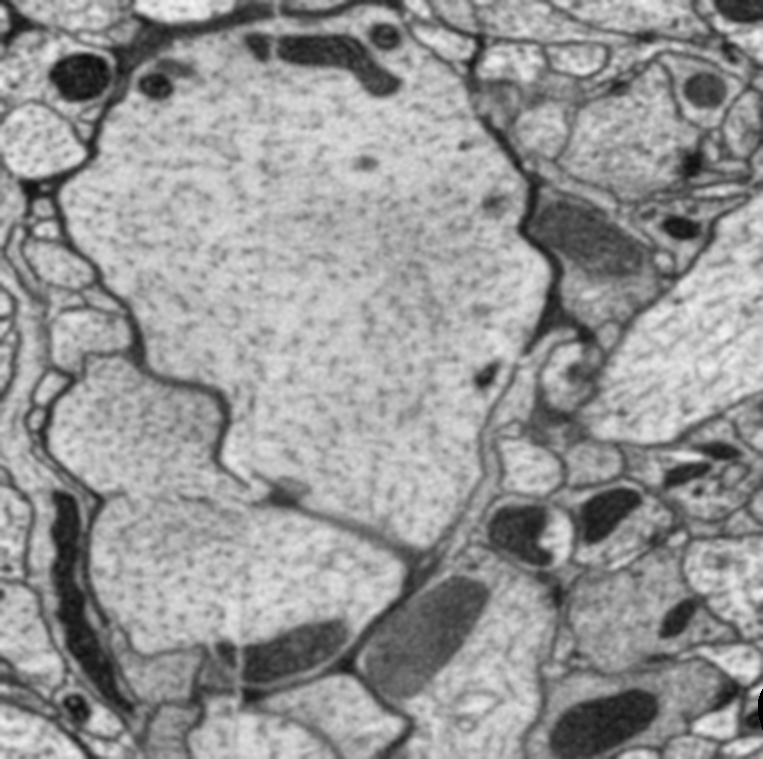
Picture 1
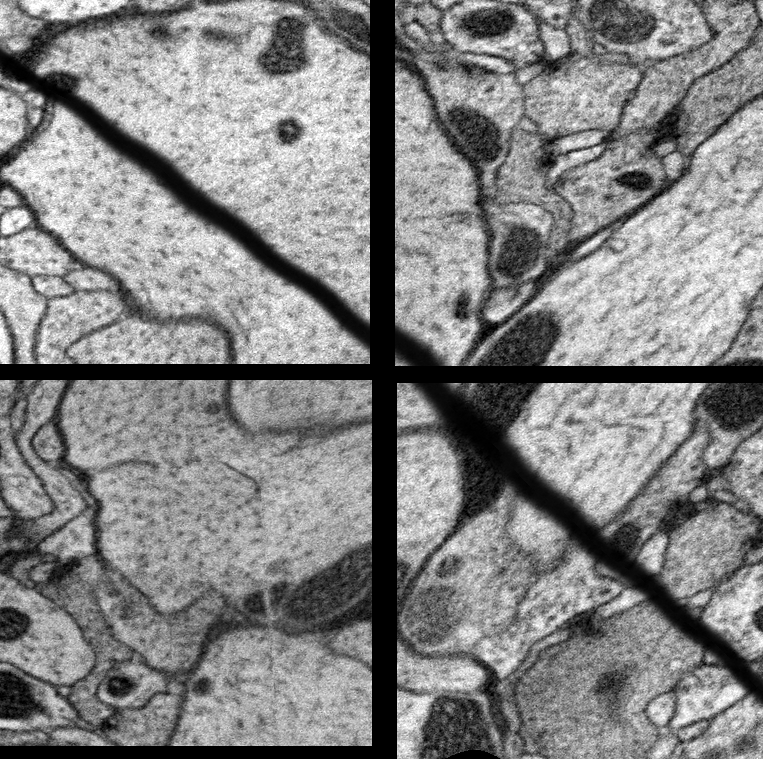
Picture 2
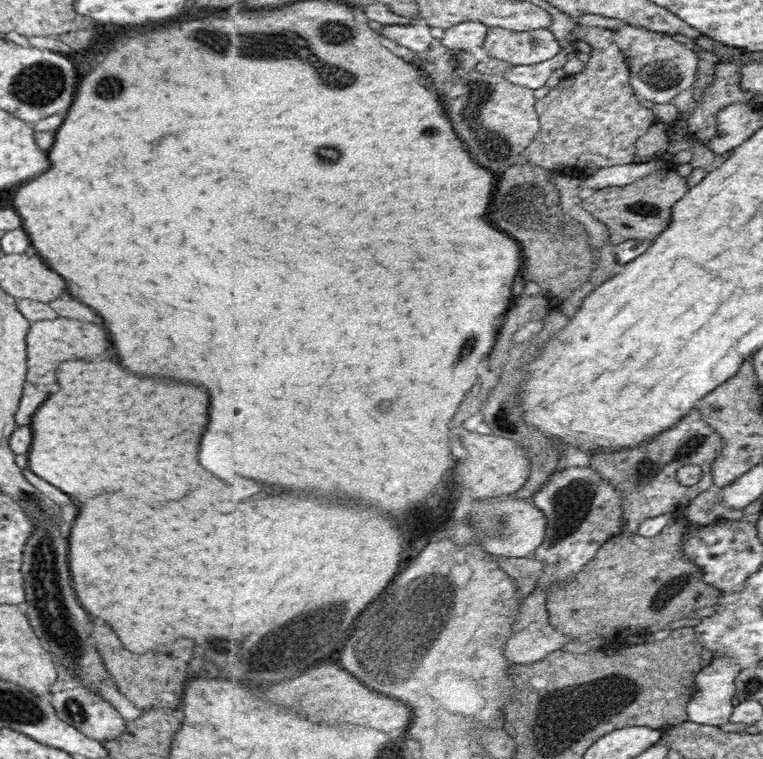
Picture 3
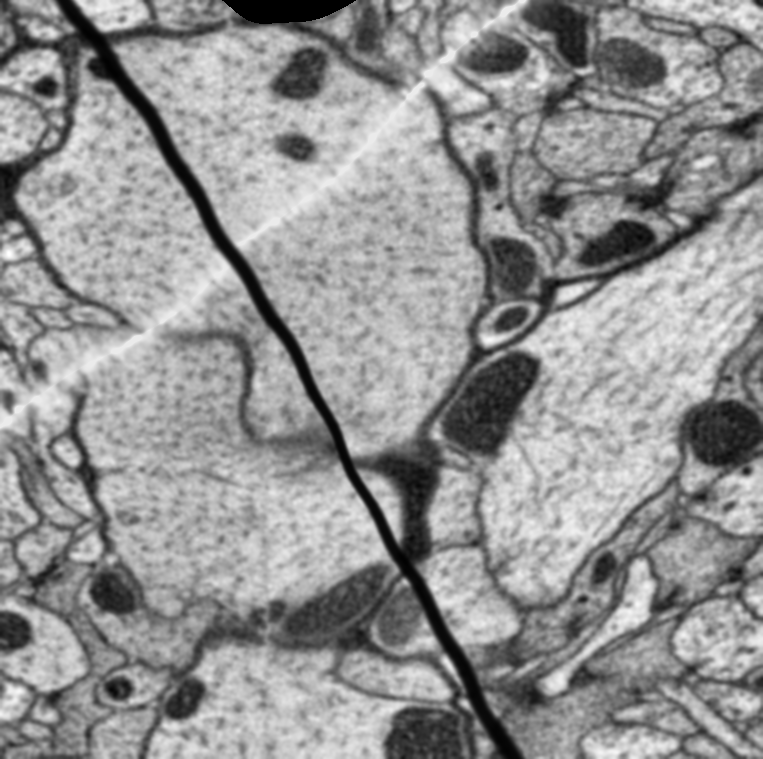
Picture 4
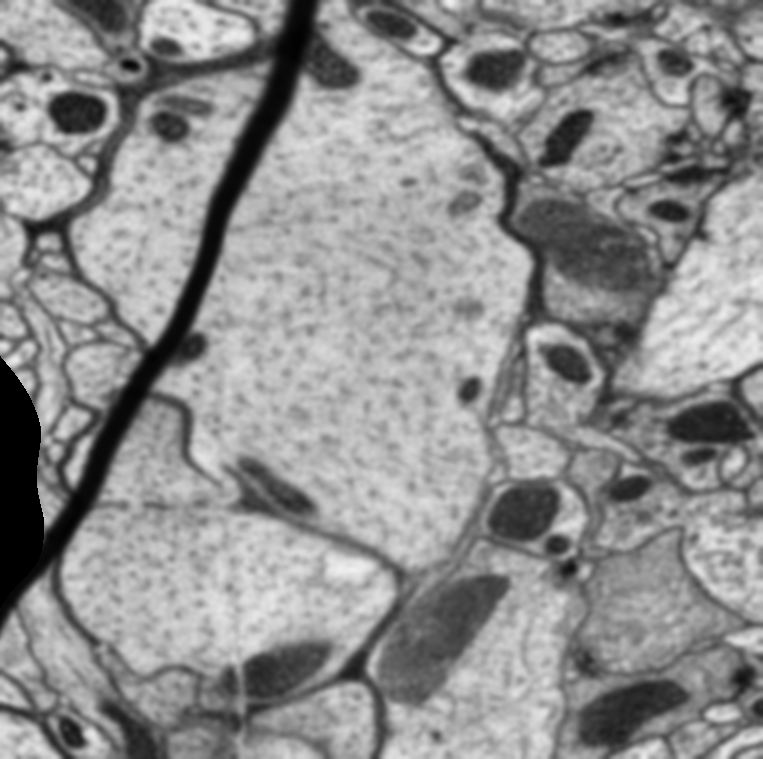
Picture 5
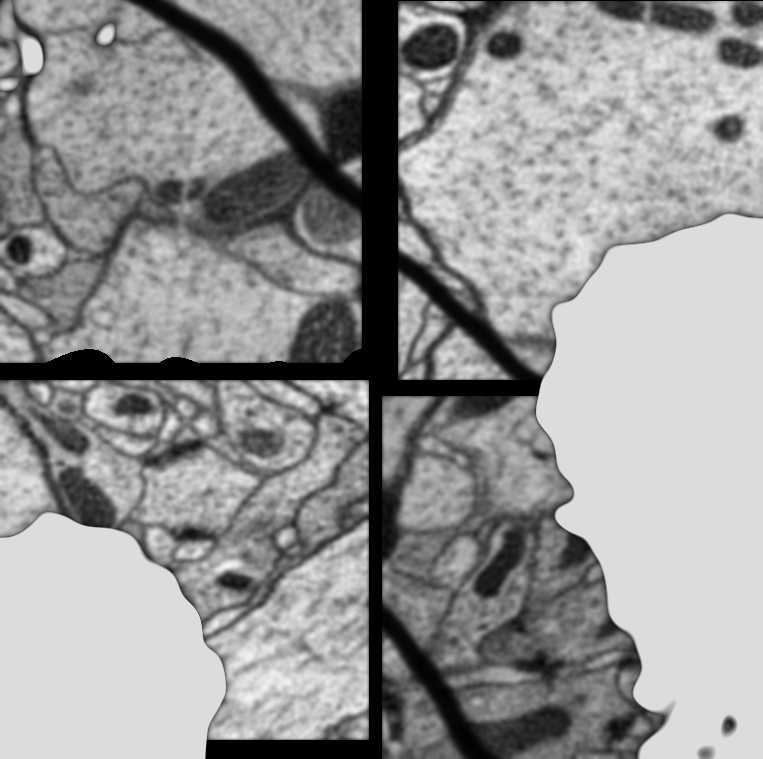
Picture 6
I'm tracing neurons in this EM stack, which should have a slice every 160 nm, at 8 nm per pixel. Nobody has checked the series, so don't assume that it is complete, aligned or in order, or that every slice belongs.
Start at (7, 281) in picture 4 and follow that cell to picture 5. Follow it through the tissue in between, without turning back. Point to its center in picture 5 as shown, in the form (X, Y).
(61, 297)

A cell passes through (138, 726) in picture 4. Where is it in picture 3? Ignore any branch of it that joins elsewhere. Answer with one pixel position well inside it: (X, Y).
(144, 747)

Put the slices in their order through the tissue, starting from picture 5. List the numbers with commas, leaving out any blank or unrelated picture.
5, 1, 3, 6, 2, 4

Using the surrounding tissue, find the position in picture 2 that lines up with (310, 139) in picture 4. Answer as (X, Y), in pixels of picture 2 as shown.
(283, 112)

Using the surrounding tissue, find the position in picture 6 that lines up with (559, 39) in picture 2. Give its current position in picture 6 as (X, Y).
(179, 434)

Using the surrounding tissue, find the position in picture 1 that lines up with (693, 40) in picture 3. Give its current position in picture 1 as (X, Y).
(733, 63)

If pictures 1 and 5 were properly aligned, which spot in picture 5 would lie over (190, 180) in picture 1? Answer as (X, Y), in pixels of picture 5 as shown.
(200, 210)

